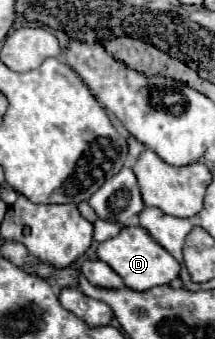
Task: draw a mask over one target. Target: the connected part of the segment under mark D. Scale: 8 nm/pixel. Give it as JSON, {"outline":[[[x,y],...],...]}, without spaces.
{"outline":[[[139,225],[123,227],[119,235],[99,243],[97,259],[105,261],[125,281],[125,287],[133,291],[147,291],[157,285],[167,285],[171,279],[179,275],[177,261],[149,235],[147,229]]]}

